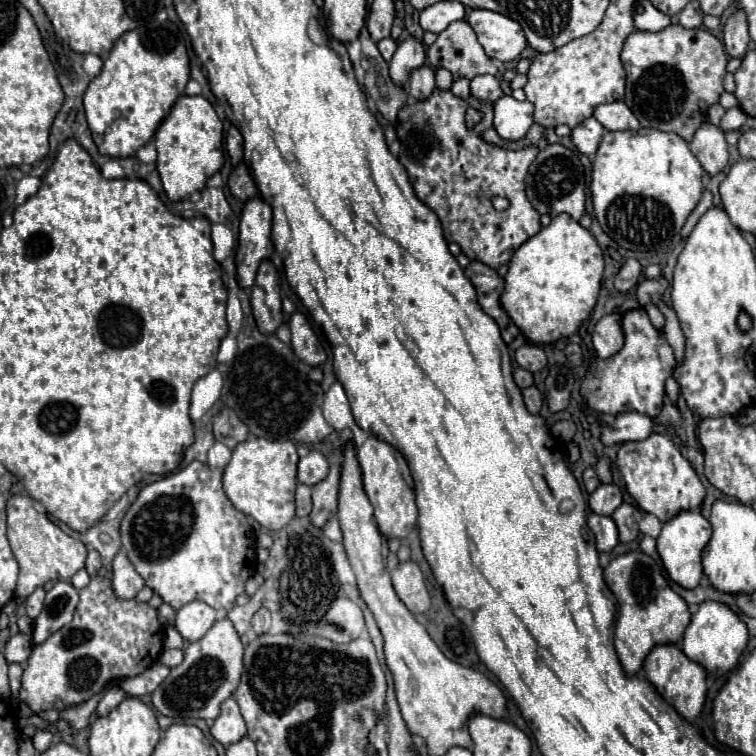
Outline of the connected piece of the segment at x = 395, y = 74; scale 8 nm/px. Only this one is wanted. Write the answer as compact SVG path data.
M407 37L403 43L399 43L391 63L389 63L389 75L397 85L405 85L409 81L409 69L417 69L417 65L425 63L425 45L423 41L415 37Z

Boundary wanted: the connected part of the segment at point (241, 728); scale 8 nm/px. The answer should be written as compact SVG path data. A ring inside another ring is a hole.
M229 697L221 703L221 713L219 717L213 721L211 725L211 735L223 745L229 747L233 741L239 741L241 737L245 737L247 729L245 729L245 721L239 713L239 705L235 701L235 697Z

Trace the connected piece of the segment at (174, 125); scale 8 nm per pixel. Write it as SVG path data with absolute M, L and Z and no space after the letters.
M183 95L157 129L155 147L159 153L157 171L161 175L165 193L171 201L181 201L191 193L201 191L205 181L223 167L223 123L205 97Z

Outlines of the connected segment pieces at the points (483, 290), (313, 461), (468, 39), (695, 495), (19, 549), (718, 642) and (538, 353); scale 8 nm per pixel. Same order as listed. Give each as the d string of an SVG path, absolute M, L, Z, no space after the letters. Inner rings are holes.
M479 261L469 263L469 267L465 269L465 277L469 277L473 287L477 289L479 305L483 307L483 311L497 321L497 325L501 327L503 339L507 343L511 343L519 335L519 329L499 303L499 297L503 293L503 285L505 285L503 277L499 277L497 271L489 269L487 265L483 265Z
M309 451L305 457L299 459L297 467L299 467L297 479L305 485L317 485L329 473L329 463L323 457L323 453L319 453L319 451Z
M465 19L451 23L445 31L437 35L437 41L427 51L427 59L433 69L449 69L455 79L473 79L483 73L497 75L493 59L487 57L477 41L475 31Z
M653 433L645 441L623 443L617 453L617 467L623 473L627 491L639 503L639 507L647 513L655 513L661 521L669 521L679 511L699 509L705 497L705 487L695 469L665 435Z
M13 495L7 501L7 537L15 559L19 565L17 597L26 598L35 591L35 587L45 585L47 581L69 581L85 565L87 549L79 539L63 533L47 515L39 513L33 507L33 499L25 495Z
M703 601L699 605L699 611L691 617L691 623L685 629L681 649L689 659L701 663L707 669L707 673L723 675L737 665L739 655L747 645L747 639L749 639L749 633L745 623L729 605L719 601Z
M523 345L515 351L515 359L519 363L519 367L535 373L541 371L547 365L547 357L543 353L543 349L539 345Z

